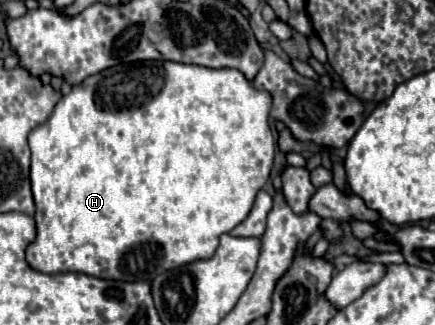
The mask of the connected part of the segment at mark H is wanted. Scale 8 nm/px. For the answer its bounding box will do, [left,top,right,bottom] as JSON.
[26,60,276,282]

